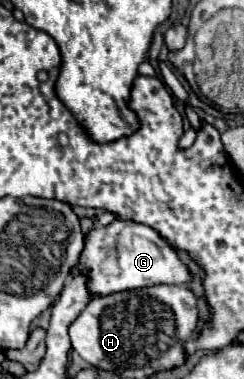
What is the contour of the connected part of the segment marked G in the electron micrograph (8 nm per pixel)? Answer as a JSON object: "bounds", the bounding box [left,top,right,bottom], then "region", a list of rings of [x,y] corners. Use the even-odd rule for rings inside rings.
{"bounds":[71,220,191,298],"region":[[[113,220],[109,226],[93,228],[85,238],[85,248],[71,274],[87,274],[87,290],[91,298],[113,292],[135,290],[155,284],[185,284],[191,280],[177,252],[149,226],[137,222]]]}

